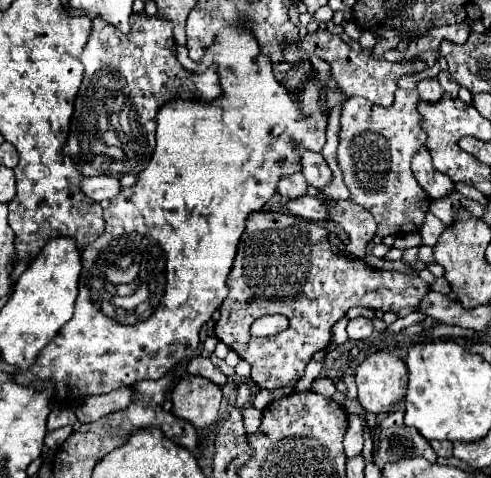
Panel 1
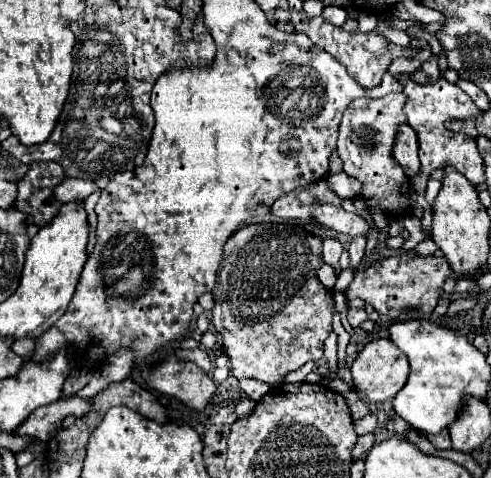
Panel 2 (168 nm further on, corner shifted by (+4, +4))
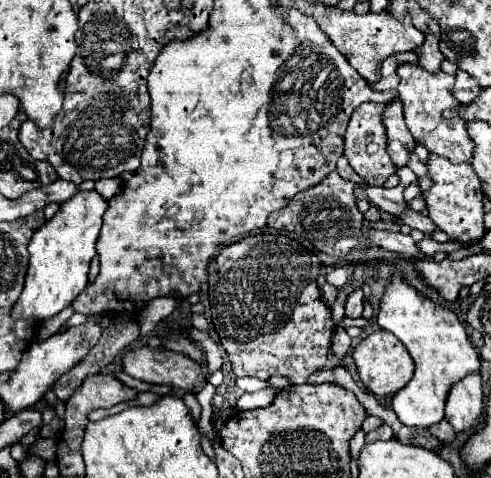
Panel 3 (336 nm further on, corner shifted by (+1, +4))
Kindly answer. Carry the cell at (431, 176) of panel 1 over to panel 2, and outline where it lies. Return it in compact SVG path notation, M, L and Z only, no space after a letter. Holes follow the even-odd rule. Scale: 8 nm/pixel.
M409 125L399 127L399 135L397 135L395 147L393 147L393 157L405 169L409 179L415 179L419 175L419 171L421 171L419 139L417 139L415 131Z

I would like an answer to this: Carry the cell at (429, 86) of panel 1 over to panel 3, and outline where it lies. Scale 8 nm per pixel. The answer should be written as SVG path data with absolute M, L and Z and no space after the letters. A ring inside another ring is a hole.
M432 31L424 33L426 39L420 47L416 47L416 55L418 55L418 65L428 69L428 71L438 71L440 63L444 61L444 55L438 49L438 39Z

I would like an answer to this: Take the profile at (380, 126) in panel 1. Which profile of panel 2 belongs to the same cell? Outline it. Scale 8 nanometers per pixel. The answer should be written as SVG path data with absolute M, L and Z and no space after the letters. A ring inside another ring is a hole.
M391 93L381 99L359 97L359 99L353 99L347 105L347 111L343 113L343 119L339 125L337 153L343 161L343 171L349 177L359 179L361 183L359 197L364 200L369 209L396 213L399 207L410 205L409 179L403 167L399 167L399 163L395 163L395 157L391 155L397 131L401 125L407 123L407 117L403 113L405 103L407 103L407 95L403 93Z

